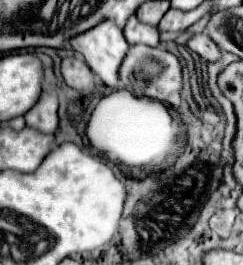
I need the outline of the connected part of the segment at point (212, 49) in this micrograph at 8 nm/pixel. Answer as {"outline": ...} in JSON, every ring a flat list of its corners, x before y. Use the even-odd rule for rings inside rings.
{"outline":[[194,34,186,46,196,52,200,58,204,58,206,62,216,62,220,58,220,48,206,36,206,34]]}

